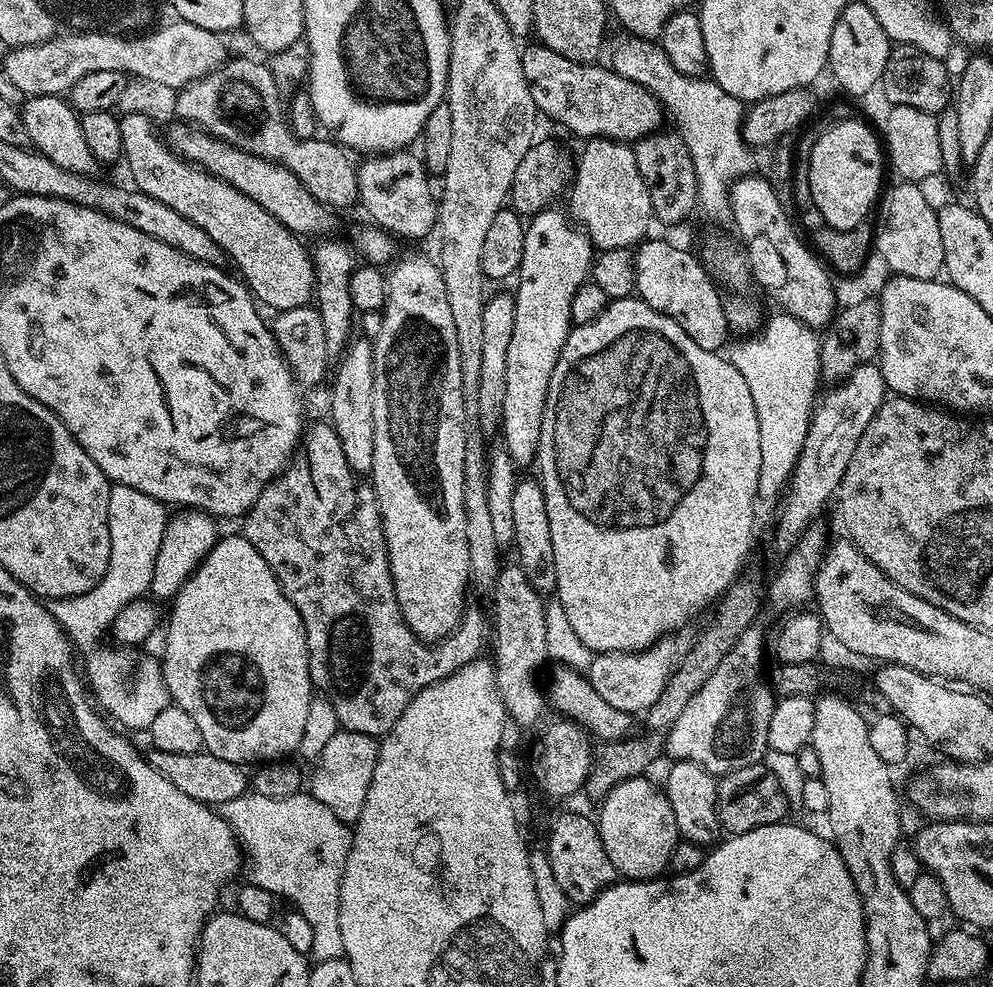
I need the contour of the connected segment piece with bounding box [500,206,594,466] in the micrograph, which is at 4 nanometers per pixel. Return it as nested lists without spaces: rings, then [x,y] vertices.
[[[560,206],[544,208],[537,216],[531,217],[527,221],[524,229],[524,249],[522,250],[522,262],[520,263],[520,271],[518,273],[518,281],[520,285],[514,288],[516,298],[516,313],[514,314],[514,334],[510,334],[510,350],[506,350],[506,374],[504,375],[504,401],[500,403],[500,421],[502,423],[502,432],[504,428],[504,439],[502,444],[505,446],[515,465],[523,466],[537,459],[540,450],[540,431],[542,430],[542,414],[546,410],[546,394],[550,390],[550,374],[554,374],[554,366],[558,362],[558,358],[562,354],[562,346],[566,342],[569,332],[572,331],[574,325],[572,323],[572,315],[570,314],[570,306],[574,302],[574,294],[589,279],[592,266],[594,263],[594,244],[590,239],[589,233],[583,227],[577,226],[570,219],[569,213],[560,209]]]

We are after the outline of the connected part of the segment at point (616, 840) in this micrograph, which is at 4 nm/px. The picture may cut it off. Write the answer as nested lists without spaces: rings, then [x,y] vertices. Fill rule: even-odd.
[[[635,776],[625,784],[614,786],[599,805],[598,827],[602,846],[606,846],[606,854],[610,854],[610,862],[614,862],[617,873],[629,880],[657,879],[670,862],[674,843],[670,802],[657,785],[655,788],[646,781],[644,776]]]

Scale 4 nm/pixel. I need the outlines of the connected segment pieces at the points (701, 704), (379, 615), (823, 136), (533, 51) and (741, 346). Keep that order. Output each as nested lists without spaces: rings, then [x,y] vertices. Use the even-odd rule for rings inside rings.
[[[753,626],[750,628],[745,629],[742,635],[736,639],[734,642],[734,646],[730,650],[728,654],[726,654],[726,658],[722,658],[722,662],[718,662],[718,670],[714,670],[714,674],[710,674],[710,678],[706,678],[706,682],[702,682],[702,690],[698,690],[698,694],[694,694],[694,698],[690,698],[690,702],[687,703],[686,708],[682,710],[682,714],[680,717],[677,718],[676,721],[672,723],[672,727],[667,729],[666,732],[666,752],[669,752],[670,755],[672,755],[671,759],[673,761],[678,761],[678,760],[689,760],[690,762],[694,762],[696,764],[697,769],[703,770],[704,768],[708,772],[713,772],[714,776],[716,778],[719,778],[721,776],[727,775],[728,772],[736,771],[736,770],[741,770],[742,767],[749,767],[752,764],[758,764],[761,763],[764,759],[764,753],[768,751],[768,735],[770,734],[770,714],[774,714],[774,706],[776,705],[776,701],[778,699],[778,696],[776,692],[773,691],[773,687],[771,683],[766,679],[766,672],[764,676],[764,648],[766,652],[766,640],[764,644],[764,632],[762,629],[759,628],[759,626]]]
[[[324,422],[324,424],[313,426],[312,433],[309,436],[307,433],[303,437],[302,451],[299,456],[295,463],[285,468],[276,479],[269,480],[268,485],[262,490],[262,494],[258,494],[252,508],[243,517],[242,535],[250,542],[250,546],[254,546],[254,550],[258,550],[258,554],[262,554],[262,558],[266,558],[270,570],[274,570],[278,582],[284,587],[286,598],[290,598],[294,610],[298,610],[298,614],[302,618],[304,637],[308,640],[308,669],[313,689],[332,703],[343,731],[382,738],[392,729],[394,722],[398,722],[398,718],[402,718],[402,710],[406,710],[408,703],[420,691],[426,686],[454,674],[459,668],[472,663],[483,653],[480,651],[484,648],[484,624],[480,621],[478,613],[468,610],[465,611],[464,619],[456,627],[455,632],[444,640],[431,644],[416,637],[410,630],[410,626],[406,626],[406,622],[402,618],[402,610],[398,606],[398,598],[394,594],[394,582],[388,565],[388,551],[384,541],[384,527],[380,521],[380,507],[376,501],[376,491],[372,488],[371,483],[364,481],[363,484],[360,481],[363,479],[358,473],[348,467],[346,454],[342,454],[342,444],[338,442],[338,434],[332,429],[331,423]]]
[[[844,118],[836,122],[833,128],[825,127],[814,142],[814,150],[810,154],[810,191],[814,194],[814,206],[822,210],[822,218],[829,228],[850,230],[865,223],[869,219],[868,211],[871,210],[872,203],[874,208],[881,195],[880,179],[884,176],[884,168],[886,172],[886,156],[881,141],[878,136],[876,141],[874,133],[876,132],[863,119]]]
[[[532,42],[520,53],[522,58],[522,74],[526,74],[526,86],[530,86],[530,98],[534,98],[537,113],[557,120],[564,128],[569,128],[576,136],[583,138],[603,138],[605,140],[622,140],[635,142],[651,132],[661,131],[663,120],[666,120],[664,106],[650,90],[638,86],[638,82],[630,82],[630,78],[622,78],[622,74],[612,71],[611,67],[600,68],[599,63],[579,64],[570,62],[570,58],[562,58],[562,54],[554,54],[545,44]]]
[[[787,314],[772,316],[764,324],[764,329],[749,340],[740,340],[731,345],[732,365],[746,378],[750,386],[750,398],[754,398],[754,410],[758,410],[758,439],[762,441],[762,470],[758,470],[758,497],[761,501],[772,500],[787,489],[792,479],[792,471],[802,454],[806,442],[808,424],[812,420],[814,403],[817,401],[816,387],[821,387],[820,341],[821,337],[801,320]]]

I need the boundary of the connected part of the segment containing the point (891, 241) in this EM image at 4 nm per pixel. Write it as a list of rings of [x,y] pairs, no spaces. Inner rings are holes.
[[[896,182],[892,189],[885,191],[879,205],[884,221],[874,236],[874,248],[884,259],[889,273],[923,280],[935,280],[944,271],[942,254],[942,233],[938,230],[937,209],[932,208],[928,196],[916,182]]]

